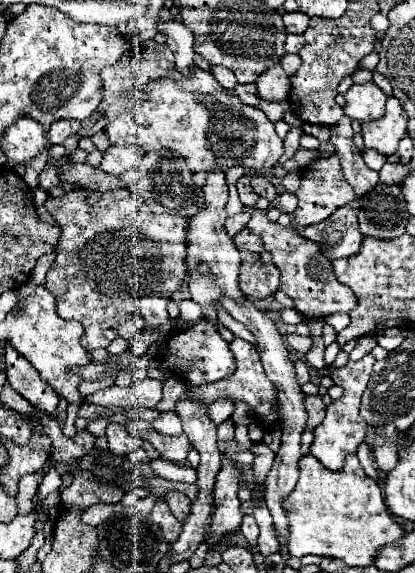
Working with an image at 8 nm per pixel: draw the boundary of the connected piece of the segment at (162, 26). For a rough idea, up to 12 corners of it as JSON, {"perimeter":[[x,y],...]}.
{"perimeter":[[157,16],[157,32],[175,54],[175,70],[189,74],[193,34],[175,20]]}

